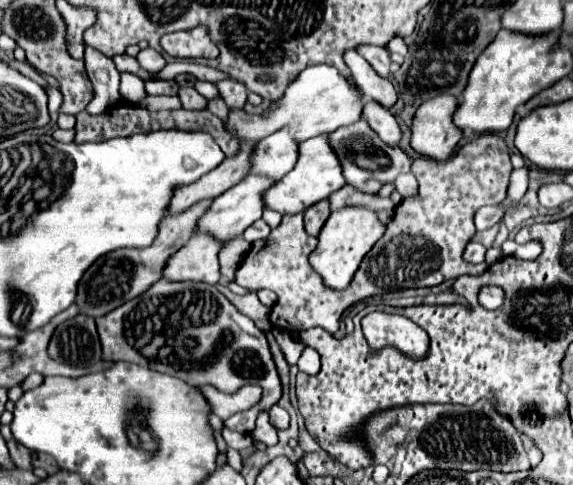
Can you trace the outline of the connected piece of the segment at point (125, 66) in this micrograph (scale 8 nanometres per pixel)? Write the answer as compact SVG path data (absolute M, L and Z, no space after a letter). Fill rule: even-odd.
M116 54L116 56L112 56L112 60L114 60L114 64L116 64L116 68L118 68L120 72L132 72L132 74L140 76L142 80L154 80L154 78L156 78L156 74L146 72L146 70L138 64L138 60L132 58L132 56L128 56L128 54Z

